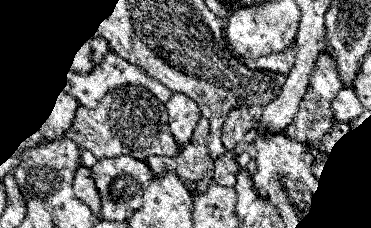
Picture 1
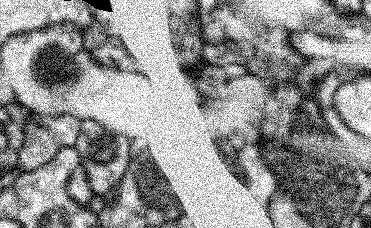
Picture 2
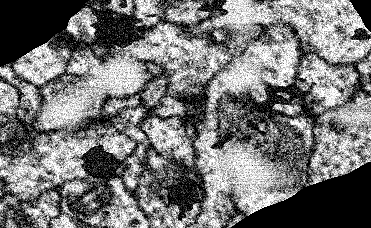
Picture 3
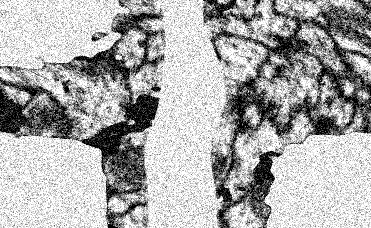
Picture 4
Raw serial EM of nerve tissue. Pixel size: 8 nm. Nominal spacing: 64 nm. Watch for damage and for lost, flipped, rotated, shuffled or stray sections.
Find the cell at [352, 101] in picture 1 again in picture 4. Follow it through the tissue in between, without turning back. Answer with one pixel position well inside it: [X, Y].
[318, 43]

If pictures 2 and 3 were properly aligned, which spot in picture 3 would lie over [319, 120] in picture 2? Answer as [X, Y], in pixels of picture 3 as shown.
[235, 94]

